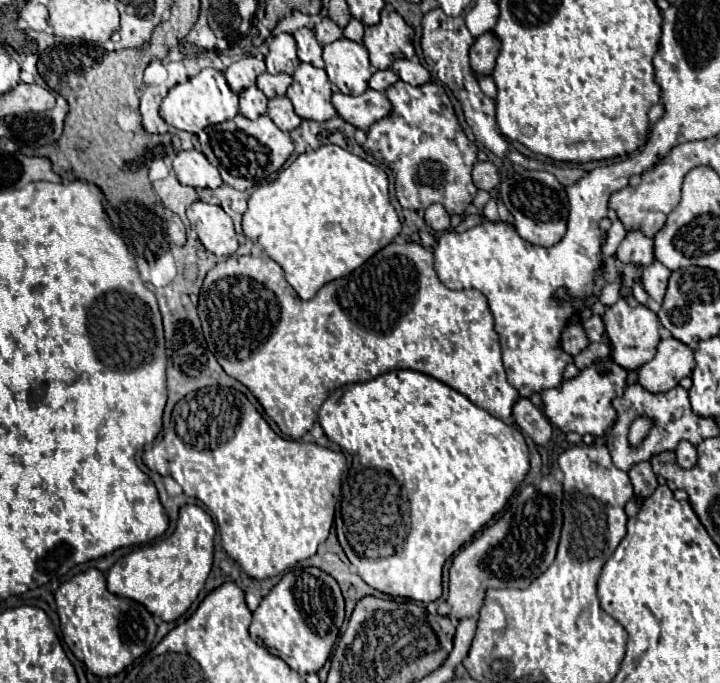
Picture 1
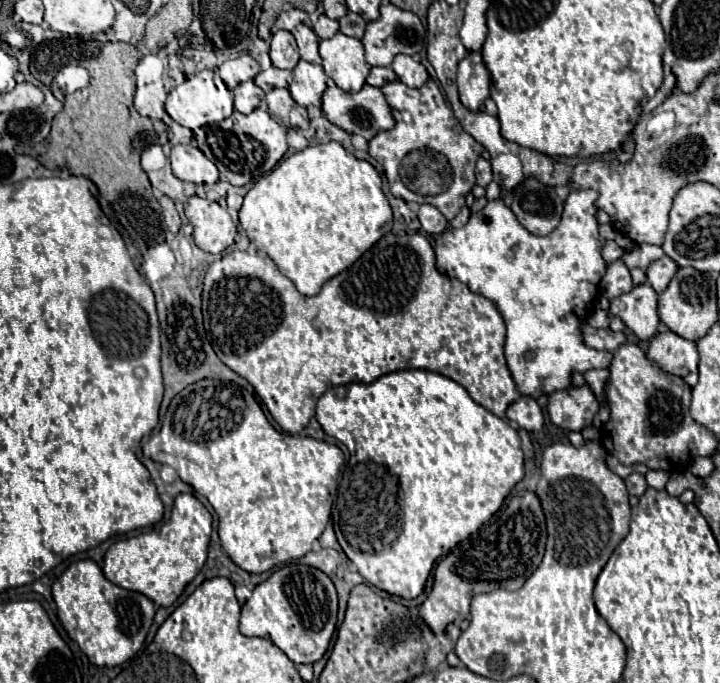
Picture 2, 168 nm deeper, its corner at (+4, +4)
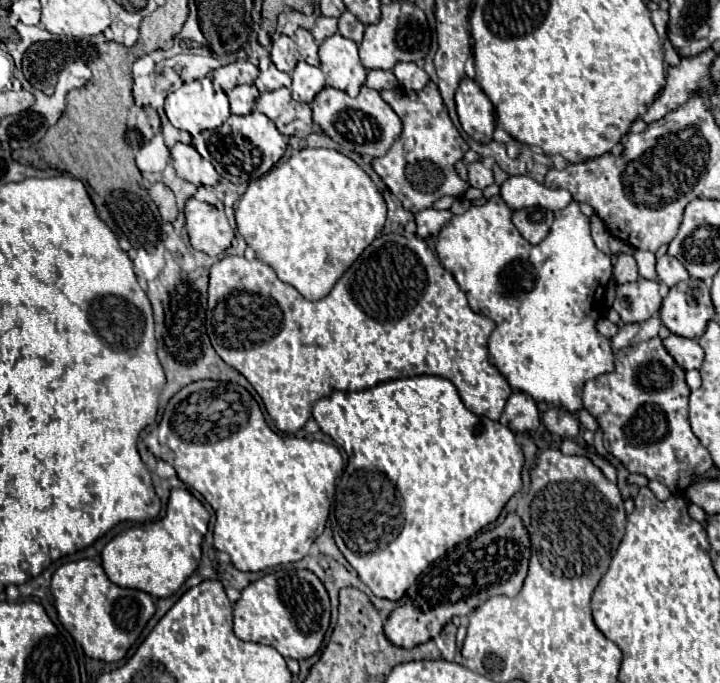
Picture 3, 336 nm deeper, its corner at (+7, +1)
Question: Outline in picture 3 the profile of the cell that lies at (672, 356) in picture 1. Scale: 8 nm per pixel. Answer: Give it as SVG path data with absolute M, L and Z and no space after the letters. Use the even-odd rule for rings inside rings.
M671 334L669 338L663 340L663 346L667 352L673 356L673 360L683 368L683 370L693 370L699 368L703 362L703 348L689 338Z

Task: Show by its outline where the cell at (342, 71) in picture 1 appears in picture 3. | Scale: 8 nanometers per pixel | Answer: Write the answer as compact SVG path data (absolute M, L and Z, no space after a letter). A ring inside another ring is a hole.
M333 34L319 46L321 70L327 74L327 86L357 96L359 88L365 84L367 70L363 68L357 44L341 34Z

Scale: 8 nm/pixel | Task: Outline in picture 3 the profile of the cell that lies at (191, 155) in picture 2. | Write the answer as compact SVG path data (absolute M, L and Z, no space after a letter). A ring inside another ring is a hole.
M175 144L171 148L173 168L179 178L195 184L195 186L215 186L219 182L219 174L215 172L213 164L189 146L189 144Z

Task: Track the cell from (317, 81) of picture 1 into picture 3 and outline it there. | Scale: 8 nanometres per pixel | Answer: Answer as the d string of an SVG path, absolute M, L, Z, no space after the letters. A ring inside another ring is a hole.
M299 60L291 78L293 78L291 96L297 102L307 102L307 104L313 102L315 94L325 88L325 74L321 72L321 68L315 68L305 60Z

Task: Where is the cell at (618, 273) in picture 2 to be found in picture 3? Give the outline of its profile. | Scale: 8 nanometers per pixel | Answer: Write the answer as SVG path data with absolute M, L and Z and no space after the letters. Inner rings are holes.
M617 254L615 262L613 262L613 280L615 284L627 284L627 282L635 282L639 278L637 274L637 262L631 254Z

